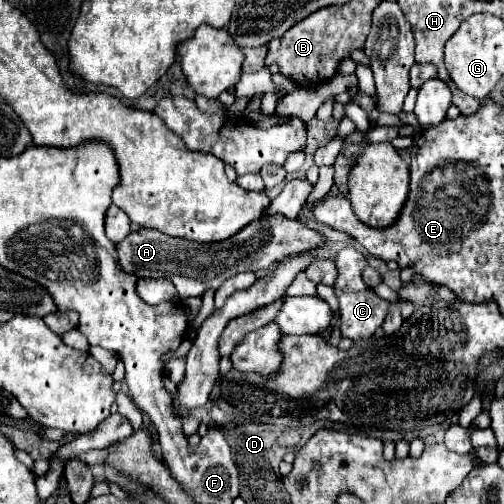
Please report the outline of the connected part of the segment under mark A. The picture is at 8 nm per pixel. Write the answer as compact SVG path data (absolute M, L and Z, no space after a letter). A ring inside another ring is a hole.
M269 215L243 227L241 233L231 237L231 241L221 243L193 243L175 237L167 237L155 229L133 231L127 239L117 243L117 255L121 259L121 269L125 273L137 275L139 279L167 279L175 285L181 299L203 297L207 289L219 289L223 281L241 271L269 269L273 263L285 259L287 255L311 249L321 237L309 231L305 225L283 215Z

